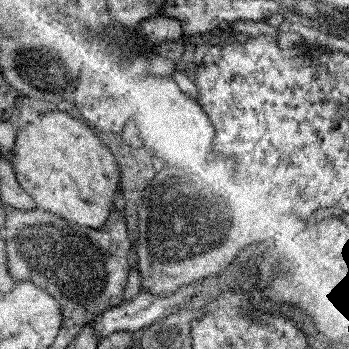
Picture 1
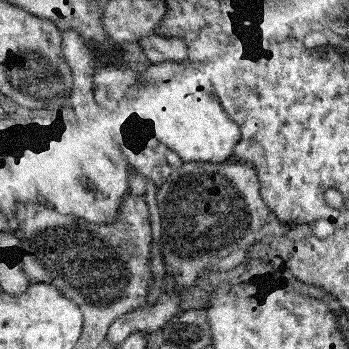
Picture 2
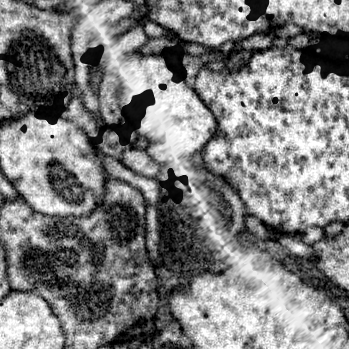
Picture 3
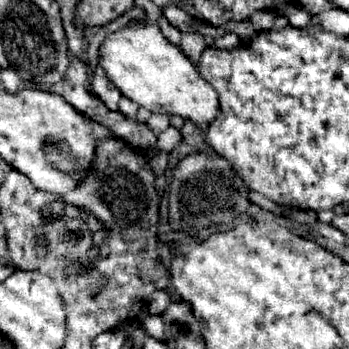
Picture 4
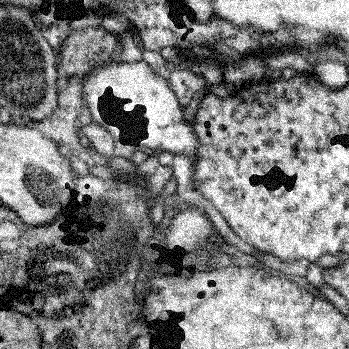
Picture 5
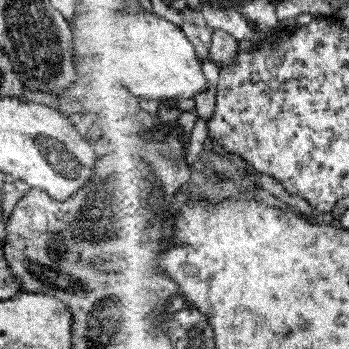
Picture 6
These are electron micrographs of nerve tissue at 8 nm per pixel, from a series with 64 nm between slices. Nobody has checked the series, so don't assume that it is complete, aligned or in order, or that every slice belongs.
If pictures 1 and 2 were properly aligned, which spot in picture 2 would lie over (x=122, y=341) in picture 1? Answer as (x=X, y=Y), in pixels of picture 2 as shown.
(x=148, y=338)

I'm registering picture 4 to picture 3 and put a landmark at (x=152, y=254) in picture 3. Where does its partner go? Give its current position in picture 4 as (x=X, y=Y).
(x=160, y=226)

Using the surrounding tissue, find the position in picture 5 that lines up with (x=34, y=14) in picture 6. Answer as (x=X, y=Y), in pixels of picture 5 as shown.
(x=17, y=32)

